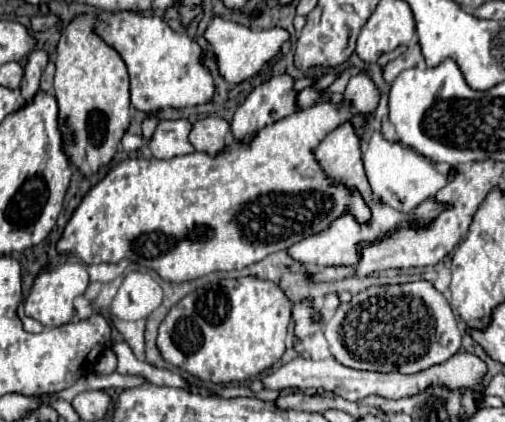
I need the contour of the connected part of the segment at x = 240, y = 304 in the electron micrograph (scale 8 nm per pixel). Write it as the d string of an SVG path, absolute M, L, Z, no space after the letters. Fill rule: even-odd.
M252 276L214 280L206 286L196 288L192 294L188 294L176 306L172 306L158 330L158 350L168 364L194 376L202 384L246 382L248 378L260 374L262 370L270 368L282 358L286 350L284 342L286 328L290 324L290 312L292 302L274 282L258 280Z

